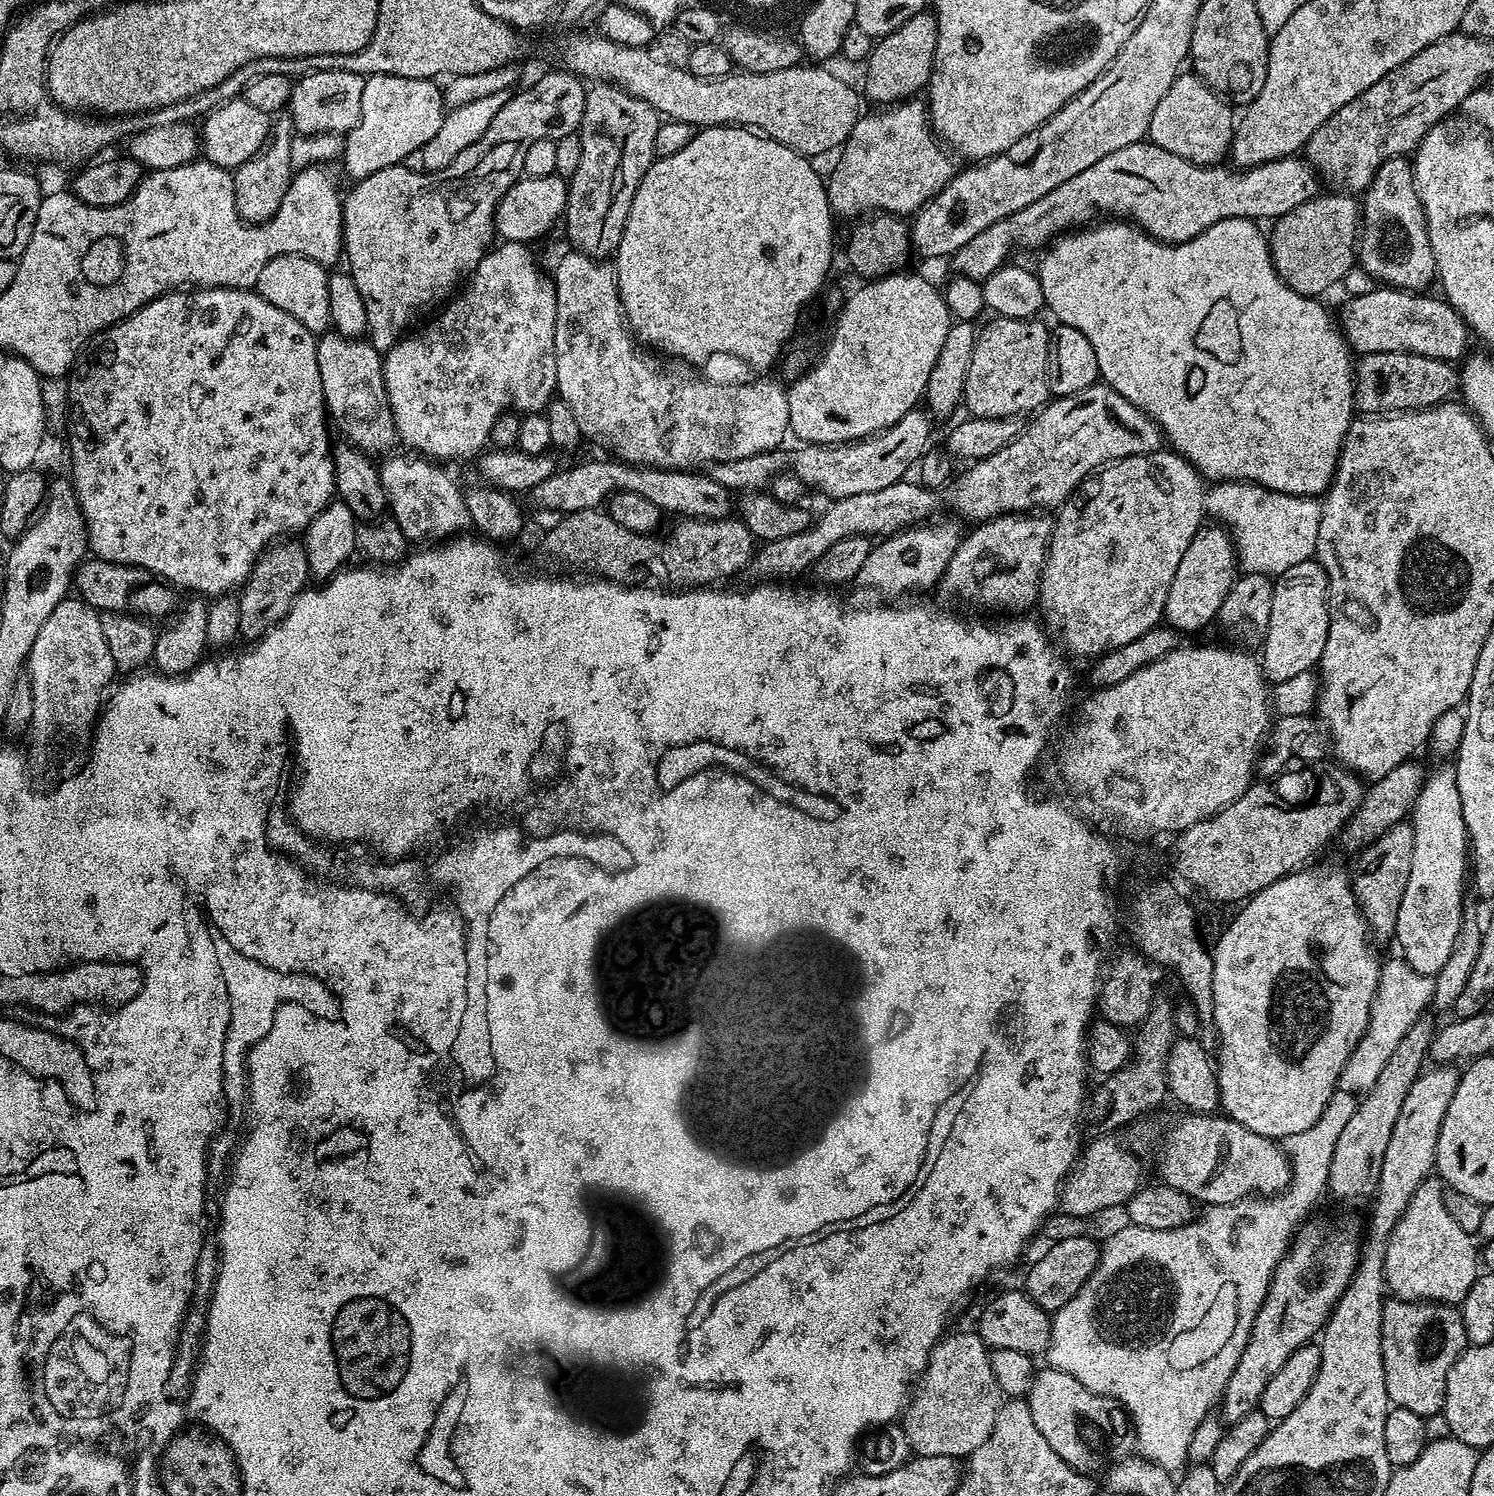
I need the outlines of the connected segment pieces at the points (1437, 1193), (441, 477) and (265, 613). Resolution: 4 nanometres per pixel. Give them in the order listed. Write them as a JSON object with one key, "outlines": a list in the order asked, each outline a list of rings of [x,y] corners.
{"outlines":[[[[1439,1179],[1423,1180],[1390,1234],[1384,1283],[1395,1299],[1431,1300],[1456,1306],[1466,1298],[1466,1290],[1474,1286],[1478,1275],[1478,1248],[1472,1245],[1473,1237],[1450,1218],[1450,1210],[1446,1210],[1444,1201],[1445,1191],[1445,1185]]],[[[419,454],[396,455],[389,455],[379,469],[382,490],[386,490],[388,499],[388,512],[391,519],[398,522],[402,534],[406,534],[410,542],[424,539],[443,542],[461,535],[470,524],[462,488],[440,469],[443,467],[439,463]]],[[[280,540],[265,549],[255,562],[248,579],[241,587],[239,599],[239,635],[254,642],[280,623],[297,594],[302,592],[310,580],[309,562],[303,543],[296,540]]]]}

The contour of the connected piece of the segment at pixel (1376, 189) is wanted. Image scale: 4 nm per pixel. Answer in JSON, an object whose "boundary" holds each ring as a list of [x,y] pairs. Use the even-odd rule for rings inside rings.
{"boundary":[[[1395,156],[1390,158],[1387,162],[1379,168],[1376,172],[1376,176],[1368,184],[1367,188],[1362,193],[1362,227],[1358,233],[1358,264],[1363,268],[1373,281],[1379,282],[1381,285],[1390,288],[1402,288],[1405,290],[1424,290],[1428,283],[1437,279],[1436,263],[1434,262],[1434,254],[1430,248],[1430,238],[1428,237],[1428,231],[1426,230],[1426,218],[1424,217],[1424,211],[1420,205],[1420,191],[1416,188],[1416,179],[1412,173],[1411,163],[1403,156]]]}

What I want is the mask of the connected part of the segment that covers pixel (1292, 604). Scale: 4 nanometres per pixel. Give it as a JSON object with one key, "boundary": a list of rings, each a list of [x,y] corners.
{"boundary":[[[1314,558],[1298,562],[1298,566],[1290,566],[1290,570],[1275,577],[1272,589],[1274,603],[1262,645],[1262,667],[1264,679],[1277,684],[1303,672],[1312,672],[1320,663],[1322,650],[1326,650],[1330,630],[1326,570]]]}

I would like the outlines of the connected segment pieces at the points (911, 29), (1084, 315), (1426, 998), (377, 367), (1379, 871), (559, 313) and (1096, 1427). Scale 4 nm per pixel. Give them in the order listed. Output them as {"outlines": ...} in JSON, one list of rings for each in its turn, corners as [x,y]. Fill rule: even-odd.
{"outlines":[[[[931,10],[914,14],[914,18],[910,18],[910,22],[902,22],[898,30],[879,37],[866,61],[868,73],[864,76],[863,95],[867,99],[869,96],[876,106],[887,106],[915,97],[919,93],[916,91],[919,88],[921,91],[928,83],[937,46],[938,22],[935,12]]],[[[1235,216],[1232,220],[1223,220],[1214,226],[1210,226],[1210,230],[1202,230],[1202,234],[1198,234],[1194,238],[1190,238],[1181,244],[1163,244],[1161,240],[1155,240],[1153,236],[1143,232],[1142,229],[1136,227],[1131,222],[1125,222],[1120,218],[1108,218],[1103,222],[1093,223],[1091,226],[1081,227],[1079,230],[1069,230],[1059,238],[1051,241],[1043,249],[1044,257],[1040,260],[1040,268],[1038,267],[1038,275],[1040,277],[1040,285],[1042,286],[1042,294],[1044,295],[1044,308],[1052,311],[1059,323],[1074,326],[1074,330],[1082,330],[1082,334],[1086,334],[1090,346],[1094,346],[1094,354],[1098,357],[1098,370],[1100,371],[1100,380],[1113,388],[1118,394],[1122,394],[1122,398],[1126,398],[1126,402],[1134,402],[1134,406],[1138,406],[1138,410],[1142,410],[1160,427],[1163,439],[1170,443],[1171,451],[1177,452],[1185,460],[1191,462],[1193,468],[1204,477],[1208,482],[1219,482],[1222,480],[1247,480],[1250,484],[1260,484],[1263,488],[1269,488],[1275,492],[1282,494],[1290,494],[1291,496],[1311,496],[1313,498],[1323,497],[1328,487],[1332,485],[1332,476],[1336,473],[1336,464],[1340,460],[1340,447],[1346,438],[1346,430],[1348,425],[1354,419],[1354,356],[1348,347],[1347,340],[1344,339],[1341,329],[1338,327],[1337,321],[1328,313],[1328,308],[1323,303],[1323,299],[1315,296],[1303,296],[1294,290],[1290,290],[1290,286],[1286,286],[1282,282],[1282,278],[1276,272],[1276,268],[1272,264],[1272,254],[1270,251],[1270,240],[1259,223],[1255,220],[1243,220]]],[[[1401,957],[1386,960],[1381,965],[1379,984],[1371,1002],[1371,1018],[1363,1038],[1355,1045],[1350,1058],[1339,1075],[1337,1089],[1355,1096],[1363,1095],[1373,1088],[1382,1069],[1394,1050],[1398,1048],[1402,1038],[1406,1036],[1414,1022],[1427,1013],[1432,1006],[1435,979],[1420,974]]],[[[329,330],[316,341],[318,374],[322,374],[324,406],[331,423],[343,439],[373,458],[384,458],[393,451],[398,437],[394,414],[384,385],[382,353],[367,339],[339,336]],[[392,448],[392,449],[391,449]],[[380,456],[380,457],[379,457]]],[[[1401,822],[1390,826],[1386,834],[1359,853],[1360,869],[1354,872],[1356,905],[1364,915],[1371,935],[1391,941],[1396,935],[1398,910],[1402,906],[1402,894],[1406,894],[1406,882],[1410,882],[1410,866],[1414,854],[1414,830],[1411,823]]],[[[568,250],[568,253],[556,264],[556,321],[554,322],[554,358],[556,359],[556,390],[559,399],[570,406],[574,418],[578,421],[581,437],[597,440],[608,448],[613,448],[615,455],[621,461],[635,466],[651,466],[654,468],[670,468],[673,470],[696,470],[701,466],[707,466],[718,460],[737,460],[738,458],[750,458],[759,452],[770,452],[781,447],[784,440],[784,432],[789,431],[788,419],[788,394],[785,385],[780,385],[776,380],[752,380],[749,384],[711,384],[703,380],[696,373],[697,365],[683,358],[664,358],[659,364],[651,360],[644,352],[636,349],[637,341],[633,333],[626,327],[624,318],[624,307],[620,301],[620,291],[616,281],[616,270],[611,263],[604,260],[595,260],[575,250]]],[[[1051,1366],[1037,1371],[1028,1391],[1030,1418],[1050,1442],[1054,1454],[1081,1474],[1093,1474],[1133,1455],[1137,1447],[1130,1417],[1121,1405],[1102,1394],[1092,1393],[1078,1379]]]]}

